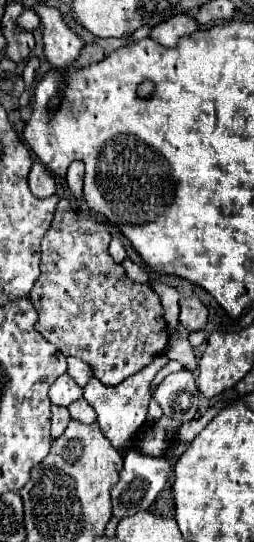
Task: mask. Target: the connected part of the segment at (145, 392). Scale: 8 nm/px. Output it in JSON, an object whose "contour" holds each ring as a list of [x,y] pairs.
{"contour":[[[160,354],[154,358],[152,364],[148,364],[146,368],[142,368],[138,374],[126,378],[122,384],[118,386],[104,386],[98,378],[90,378],[90,382],[84,386],[84,398],[86,402],[96,410],[96,422],[102,430],[102,434],[112,442],[112,446],[118,452],[124,452],[130,444],[132,438],[136,434],[136,430],[146,422],[146,414],[148,414],[148,402],[150,402],[150,384],[156,376],[156,372],[168,364],[168,356]]]}

